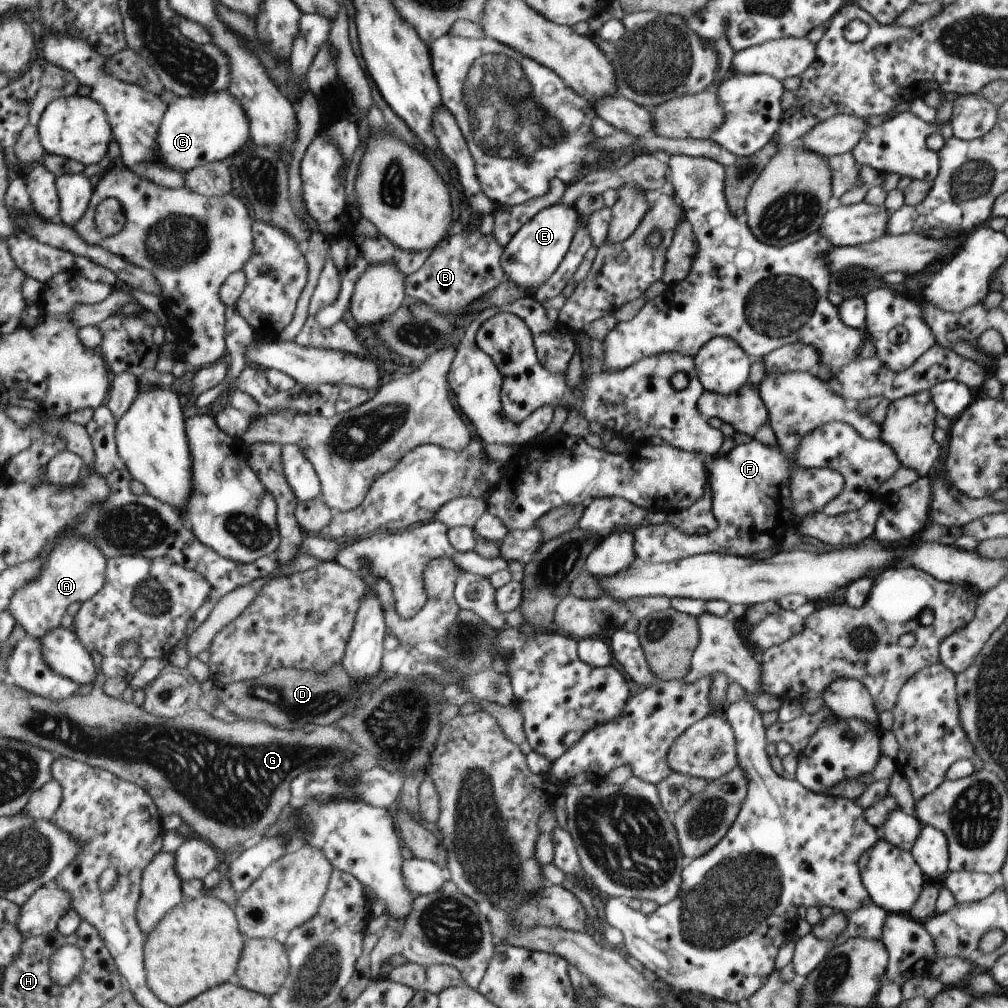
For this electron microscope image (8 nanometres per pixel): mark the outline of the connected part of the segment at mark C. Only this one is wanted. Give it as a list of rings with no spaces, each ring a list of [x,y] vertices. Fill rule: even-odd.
[[[229,90],[207,97],[177,97],[159,128],[158,158],[166,168],[187,173],[208,163],[231,160],[250,140],[250,120]]]

